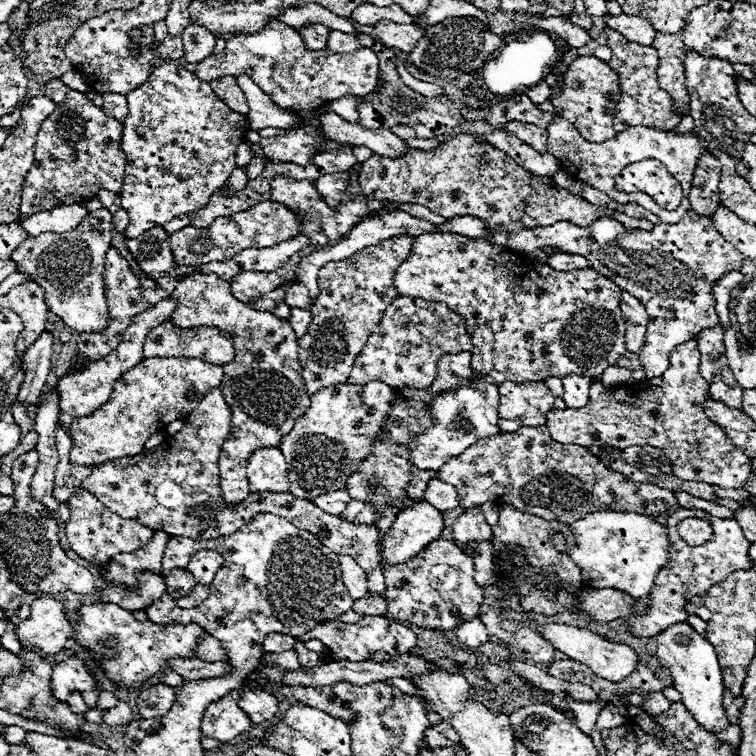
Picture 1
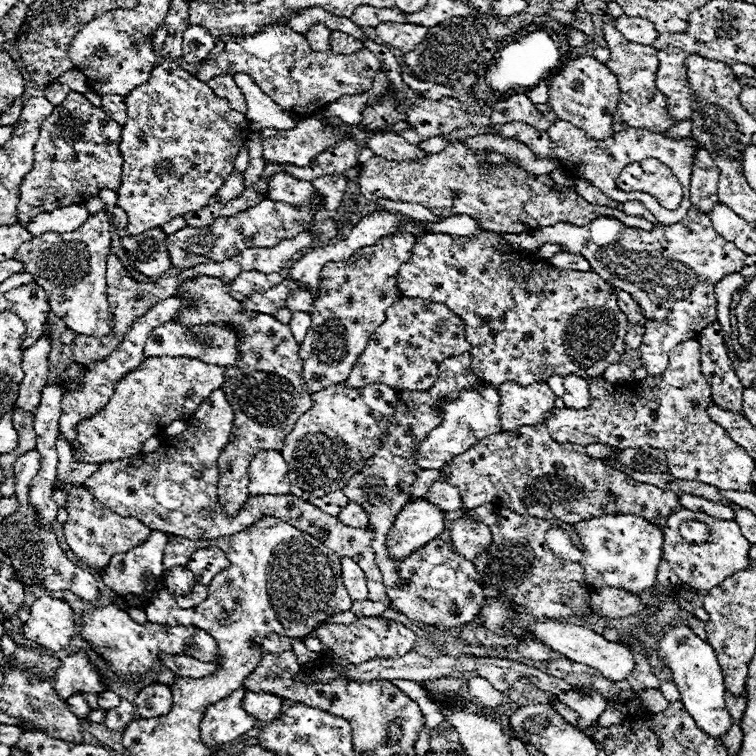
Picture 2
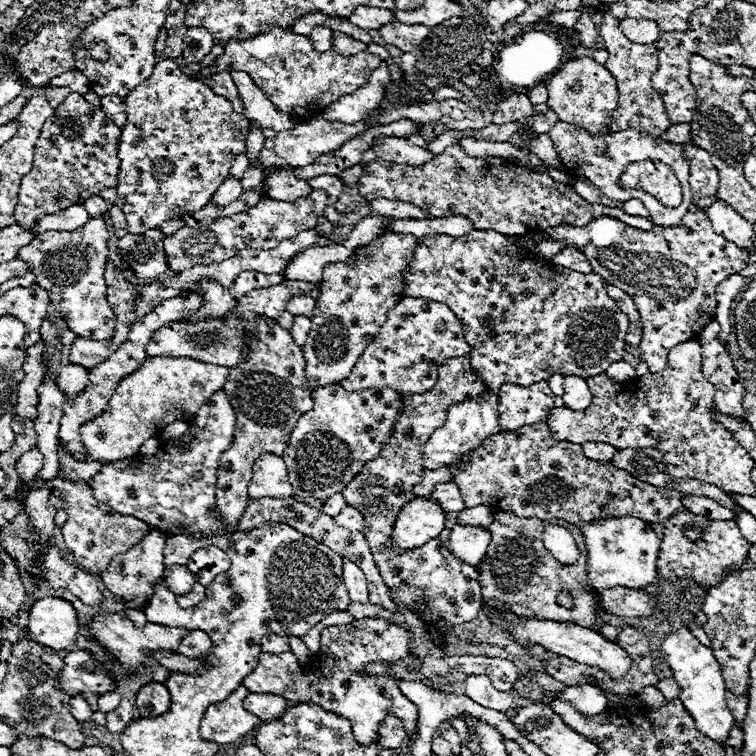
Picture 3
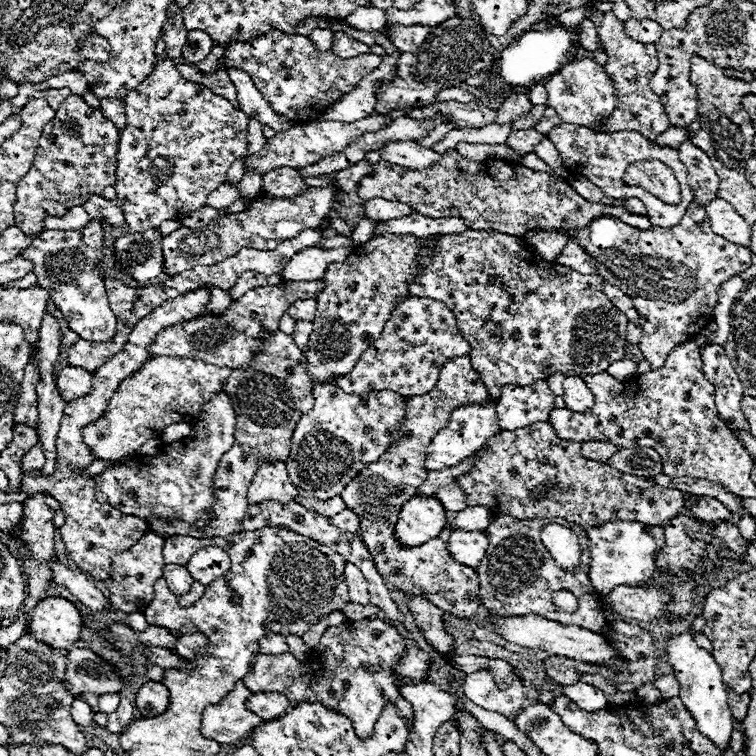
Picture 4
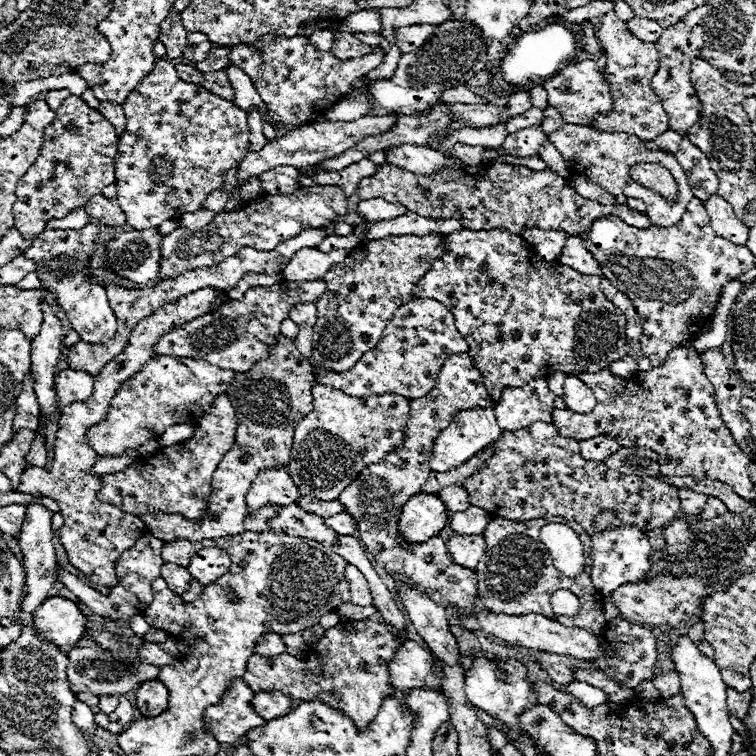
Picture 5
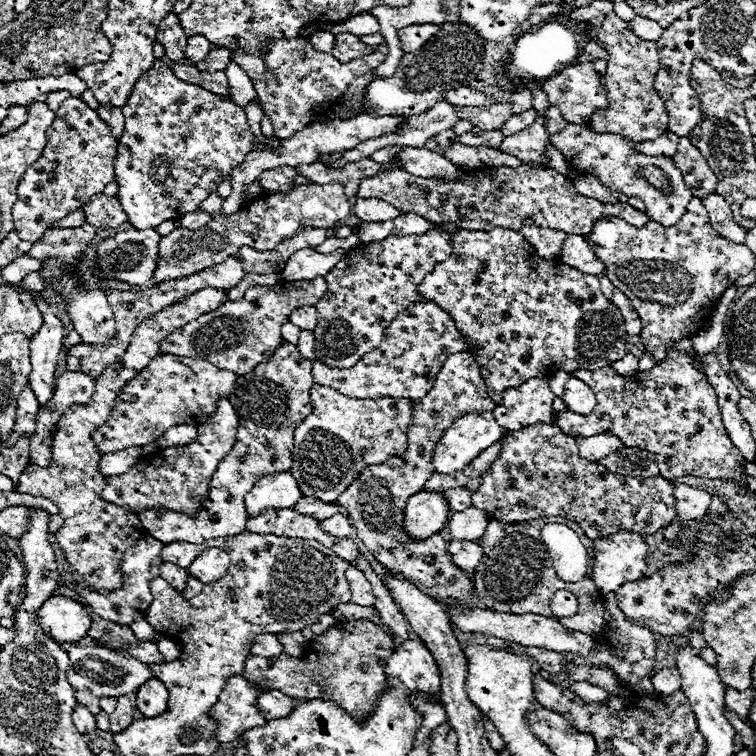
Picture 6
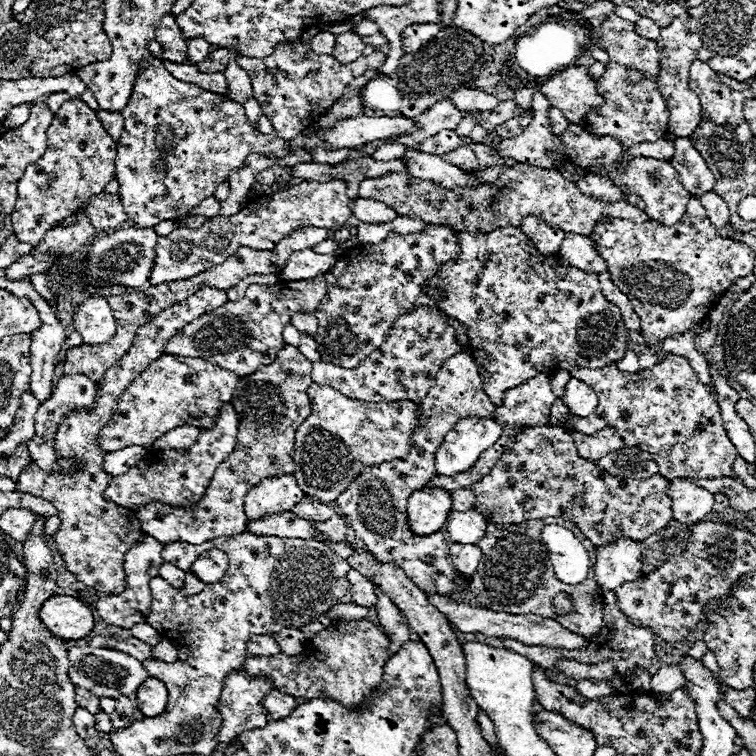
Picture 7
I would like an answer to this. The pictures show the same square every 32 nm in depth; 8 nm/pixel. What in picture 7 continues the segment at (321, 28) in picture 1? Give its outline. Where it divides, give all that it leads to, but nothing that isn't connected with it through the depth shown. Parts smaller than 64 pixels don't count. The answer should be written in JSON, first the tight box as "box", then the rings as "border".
{"box":[310,32,334,54],"border":[[[318,32],[312,40],[310,40],[310,48],[314,50],[314,52],[318,52],[318,54],[332,54],[332,50],[334,50],[334,34],[330,34],[330,32]]]}

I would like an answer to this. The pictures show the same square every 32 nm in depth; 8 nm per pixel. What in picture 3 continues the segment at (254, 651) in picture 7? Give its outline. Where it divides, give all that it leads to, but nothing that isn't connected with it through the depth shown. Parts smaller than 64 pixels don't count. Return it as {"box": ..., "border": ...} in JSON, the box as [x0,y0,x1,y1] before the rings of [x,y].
{"box":[262,636,290,654],"border":[[[264,636],[262,638],[262,652],[268,652],[268,654],[282,654],[282,652],[288,652],[290,650],[290,644],[288,644],[288,638],[286,636]]]}

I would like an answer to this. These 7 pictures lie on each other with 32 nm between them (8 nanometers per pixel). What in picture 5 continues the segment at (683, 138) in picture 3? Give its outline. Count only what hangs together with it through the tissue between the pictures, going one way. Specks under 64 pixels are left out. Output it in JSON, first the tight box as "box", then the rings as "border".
{"box":[646,130,684,152],"border":[[[666,130],[666,134],[658,136],[658,140],[652,140],[648,142],[646,146],[652,150],[652,148],[658,148],[658,150],[668,150],[668,152],[676,152],[678,150],[678,144],[682,142],[684,134],[680,132],[674,132],[674,130]]]}

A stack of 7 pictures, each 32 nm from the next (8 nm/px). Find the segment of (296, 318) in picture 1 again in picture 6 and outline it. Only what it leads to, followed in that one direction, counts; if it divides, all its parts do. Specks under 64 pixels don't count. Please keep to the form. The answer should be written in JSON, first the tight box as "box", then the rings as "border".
{"box":[298,330,314,358],"border":[[[300,330],[300,336],[298,336],[298,350],[302,352],[302,356],[306,358],[314,358],[314,336],[312,332],[306,332],[306,330]]]}

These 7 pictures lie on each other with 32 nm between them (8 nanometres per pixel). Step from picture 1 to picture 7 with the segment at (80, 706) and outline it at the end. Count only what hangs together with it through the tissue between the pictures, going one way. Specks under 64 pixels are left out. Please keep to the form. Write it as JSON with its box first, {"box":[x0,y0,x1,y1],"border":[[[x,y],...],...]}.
{"box":[72,706,98,738],"border":[[[78,706],[76,712],[74,712],[74,716],[72,716],[72,720],[74,720],[74,728],[76,728],[78,736],[82,736],[82,738],[92,738],[92,736],[98,734],[94,716],[92,716],[86,708],[80,708],[80,706]]]}

